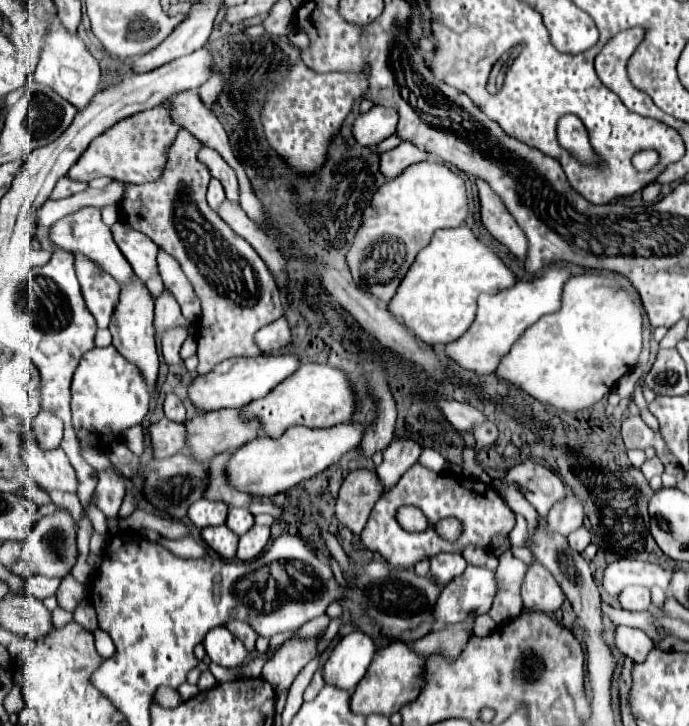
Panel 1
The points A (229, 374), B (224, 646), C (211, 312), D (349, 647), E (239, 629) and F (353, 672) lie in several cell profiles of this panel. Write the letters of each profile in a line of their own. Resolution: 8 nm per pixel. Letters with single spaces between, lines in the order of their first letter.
A
B
C
D F
E

